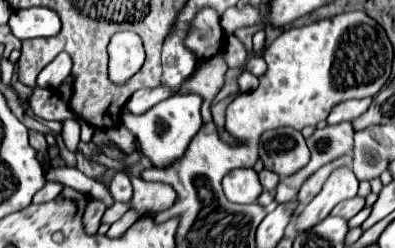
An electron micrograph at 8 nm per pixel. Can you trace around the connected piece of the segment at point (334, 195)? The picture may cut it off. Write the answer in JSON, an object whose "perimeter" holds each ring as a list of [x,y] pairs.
{"perimeter":[[[337,167],[329,179],[325,181],[319,195],[303,209],[303,213],[295,219],[295,229],[305,231],[317,225],[321,219],[329,215],[329,211],[343,199],[351,199],[357,195],[359,181],[353,175],[351,167]]]}

